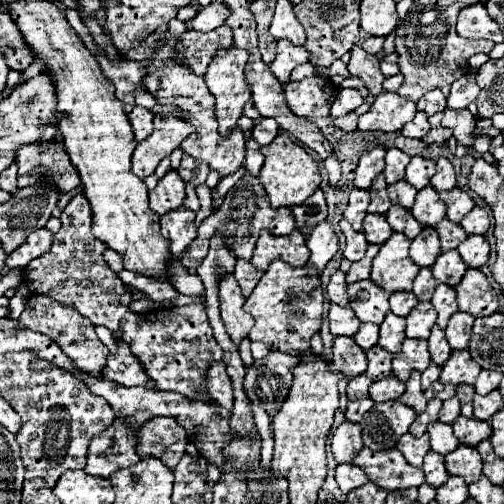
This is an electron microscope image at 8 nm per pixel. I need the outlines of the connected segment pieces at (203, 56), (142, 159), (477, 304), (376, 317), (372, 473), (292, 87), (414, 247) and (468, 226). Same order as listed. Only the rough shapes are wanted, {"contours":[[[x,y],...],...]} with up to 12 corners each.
{"contours":[[[224,25],[208,33],[186,31],[174,57],[204,75],[216,53],[232,47]],[[156,113],[152,135],[136,145],[142,179],[192,133],[188,121]],[[466,269],[458,309],[472,317],[498,311],[498,297],[480,269]],[[370,279],[348,285],[350,309],[380,325],[388,293]],[[364,447],[352,463],[386,491],[420,487],[424,471],[398,449]],[[322,75],[290,81],[290,111],[306,119],[328,115],[338,97]],[[424,227],[410,245],[418,267],[432,267],[440,255],[434,227]],[[474,207],[460,221],[468,235],[486,235],[490,219]]]}

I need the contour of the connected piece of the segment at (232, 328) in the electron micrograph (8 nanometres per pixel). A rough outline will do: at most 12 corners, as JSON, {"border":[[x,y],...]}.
{"border":[[232,275],[220,281],[220,315],[232,343],[248,337],[254,317]]}

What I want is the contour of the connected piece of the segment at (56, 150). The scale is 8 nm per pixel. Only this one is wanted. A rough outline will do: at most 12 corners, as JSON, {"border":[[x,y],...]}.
{"border":[[64,141],[16,151],[18,187],[52,183],[58,193],[82,187]]}

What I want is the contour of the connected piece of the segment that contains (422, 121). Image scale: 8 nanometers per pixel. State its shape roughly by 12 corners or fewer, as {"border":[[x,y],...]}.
{"border":[[416,111],[414,119],[402,127],[406,137],[420,139],[430,129],[428,115]]}

